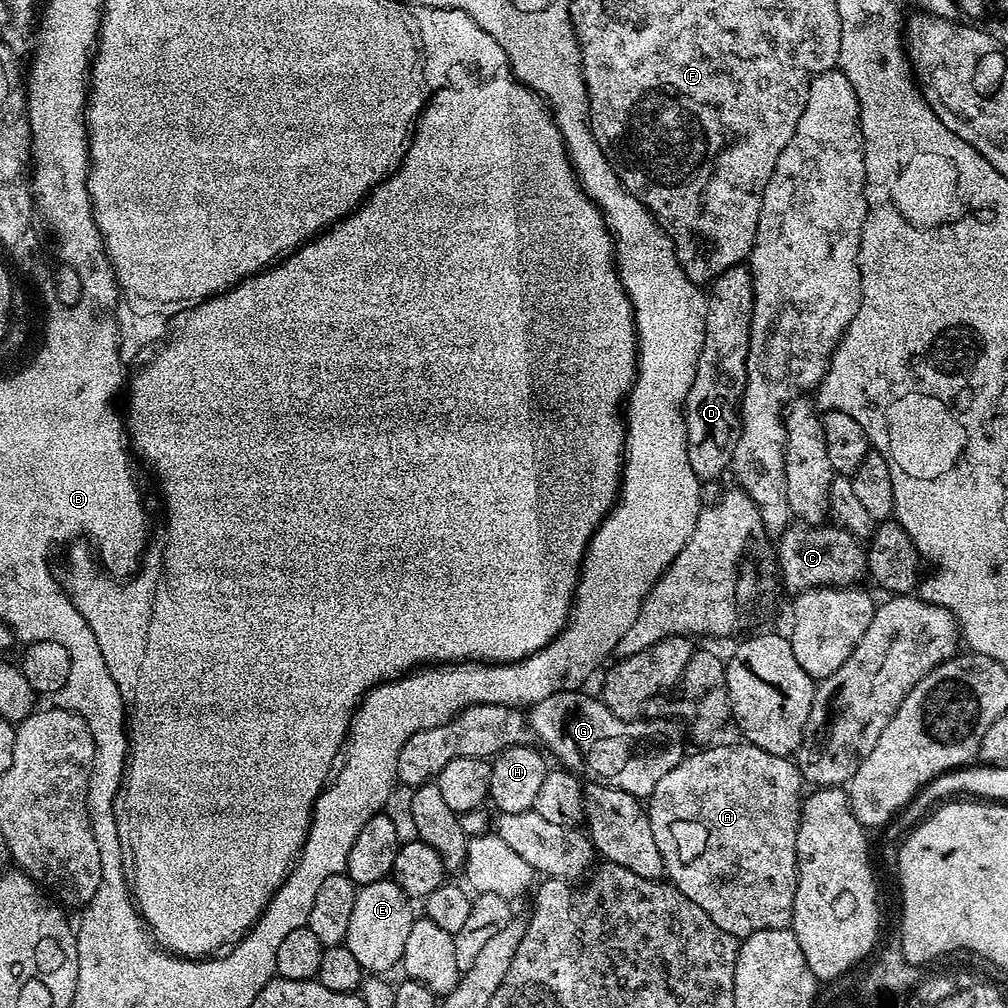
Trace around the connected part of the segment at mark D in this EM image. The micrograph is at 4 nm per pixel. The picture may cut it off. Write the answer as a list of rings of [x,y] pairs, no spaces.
[[[737,266],[726,270],[717,280],[712,281],[706,292],[706,330],[702,350],[694,370],[694,382],[684,400],[684,429],[690,466],[702,482],[716,480],[732,466],[734,446],[740,437],[740,400],[746,386],[746,358],[750,350],[750,326],[754,314],[754,286],[752,273],[747,267]]]

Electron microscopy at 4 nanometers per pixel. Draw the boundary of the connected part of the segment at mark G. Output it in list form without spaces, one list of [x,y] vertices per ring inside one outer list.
[[[584,690],[559,692],[531,705],[526,719],[533,737],[541,740],[543,747],[549,753],[552,751],[567,771],[579,774],[585,781],[605,784],[637,798],[651,796],[654,786],[684,760],[685,729],[683,732],[672,718],[623,720],[607,708],[603,699],[586,693]]]

